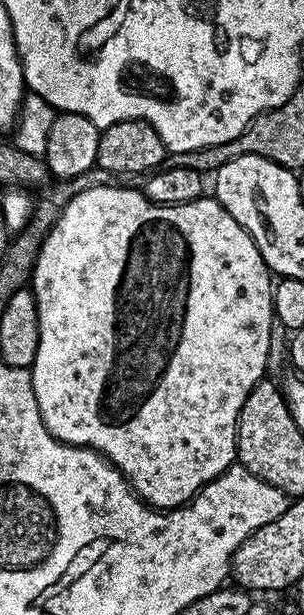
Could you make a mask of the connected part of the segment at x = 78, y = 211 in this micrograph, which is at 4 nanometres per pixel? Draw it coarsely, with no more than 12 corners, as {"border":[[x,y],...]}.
{"border":[[93,186],[34,265],[44,428],[155,510],[238,462],[272,271]]}

